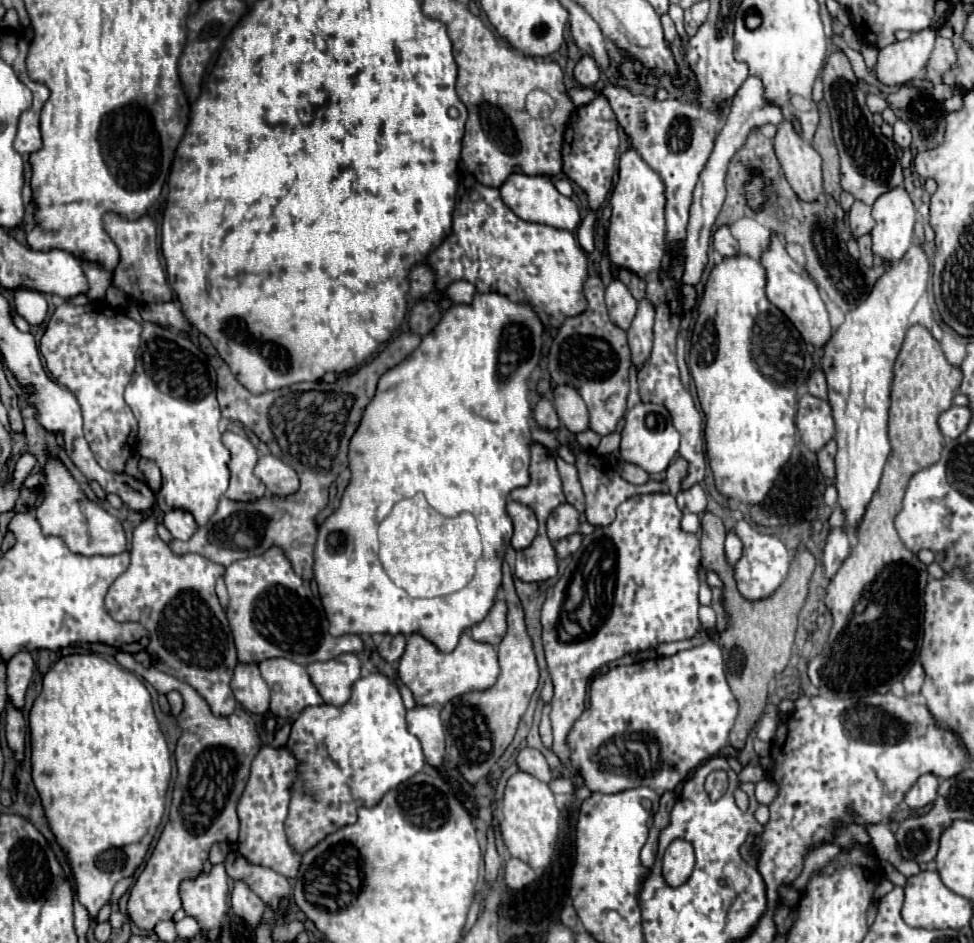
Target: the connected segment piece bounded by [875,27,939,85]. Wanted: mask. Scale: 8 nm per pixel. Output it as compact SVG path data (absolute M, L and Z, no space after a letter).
M929 27L913 33L905 41L897 41L893 45L879 49L879 59L875 65L877 77L885 85L897 85L917 77L931 57L937 31L939 29Z

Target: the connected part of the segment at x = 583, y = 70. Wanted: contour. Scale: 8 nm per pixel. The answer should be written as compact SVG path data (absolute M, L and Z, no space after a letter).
M585 55L585 57L575 65L573 77L575 77L577 85L581 85L581 87L593 87L593 85L599 81L599 67L597 67L597 63L595 63L589 55Z

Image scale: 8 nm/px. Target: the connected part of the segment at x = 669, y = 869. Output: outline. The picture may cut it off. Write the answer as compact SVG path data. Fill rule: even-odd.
M681 839L673 841L663 857L663 871L665 871L665 881L669 885L679 885L685 881L695 865L695 855L693 847ZM677 879L677 881L675 881Z

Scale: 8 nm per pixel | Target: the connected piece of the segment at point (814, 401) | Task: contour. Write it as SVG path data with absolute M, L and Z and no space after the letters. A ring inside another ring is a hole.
M805 393L799 399L795 421L801 433L801 441L811 451L819 451L835 435L835 425L833 425L829 403L809 393Z

